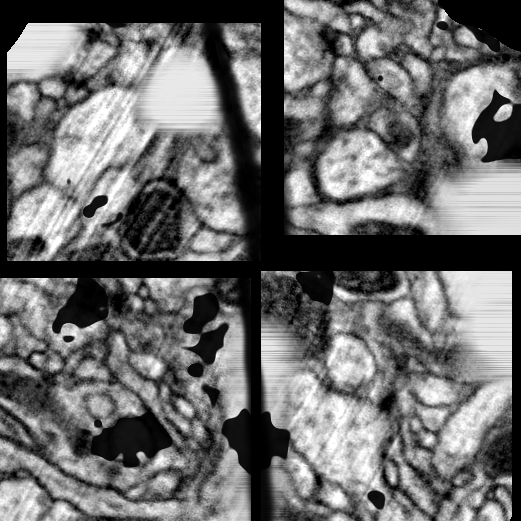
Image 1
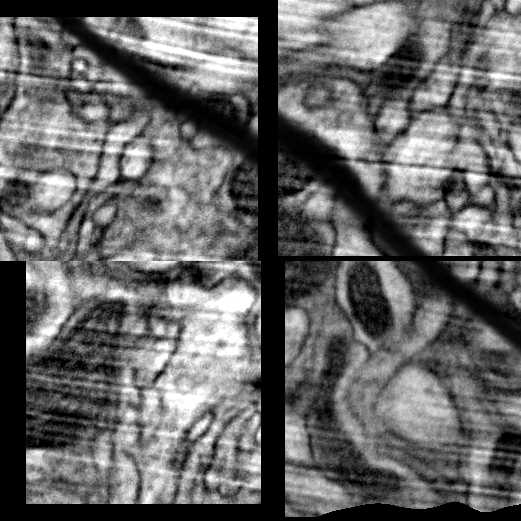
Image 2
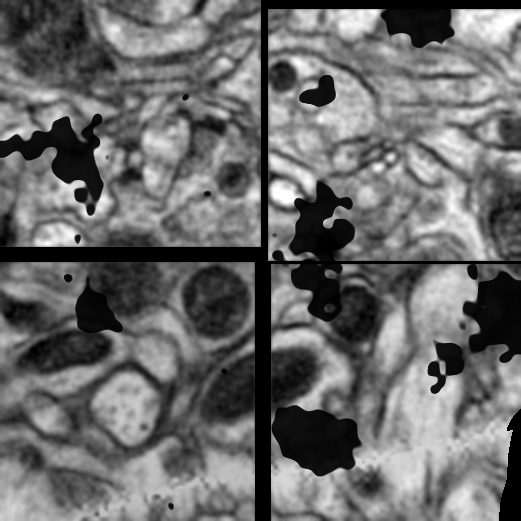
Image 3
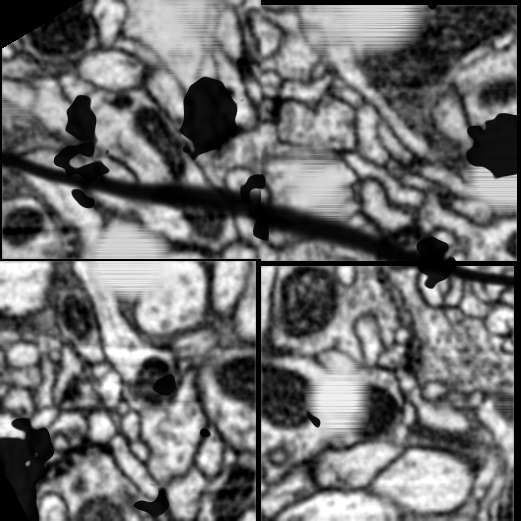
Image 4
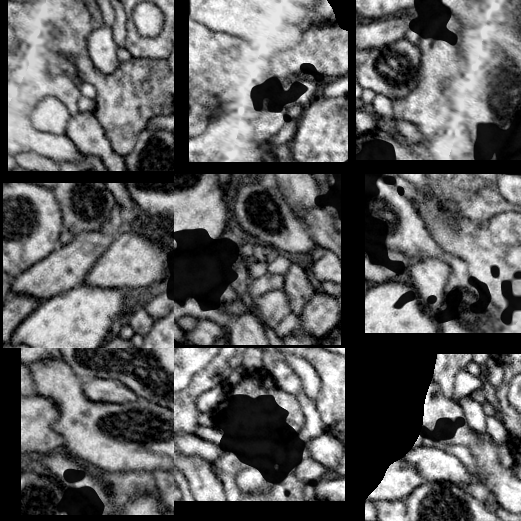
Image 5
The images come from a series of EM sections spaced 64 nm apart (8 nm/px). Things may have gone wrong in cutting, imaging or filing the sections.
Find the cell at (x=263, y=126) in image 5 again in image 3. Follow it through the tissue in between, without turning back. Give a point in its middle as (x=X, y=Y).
(x=189, y=104)

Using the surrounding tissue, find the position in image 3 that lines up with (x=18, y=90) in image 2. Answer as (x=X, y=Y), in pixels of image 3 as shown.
(x=379, y=97)

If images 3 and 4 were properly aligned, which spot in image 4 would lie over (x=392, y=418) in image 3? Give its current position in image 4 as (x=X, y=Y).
(x=307, y=510)

